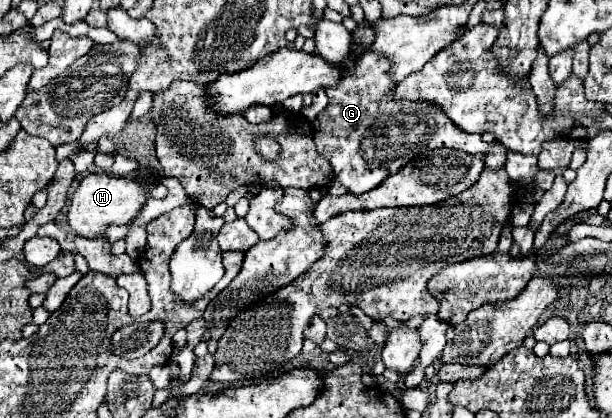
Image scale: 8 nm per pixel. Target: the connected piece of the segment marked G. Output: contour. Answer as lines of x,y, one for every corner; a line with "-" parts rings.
366,50
360,56
356,66
358,68
354,68
354,70
346,72
346,76
342,76
338,86
326,88
328,106
318,114
318,128
314,132
316,150
326,160
330,160
336,180
342,182
350,194
364,194
364,192
378,188
378,184
382,184
382,180
386,180
386,176
398,172
412,158
424,154
426,150
452,148
452,150
464,150
468,154
480,154
480,152
488,154
492,150
494,144
482,142
480,134
462,132
442,112
442,108
434,108
434,104
426,104
424,100
414,102
414,100
398,100
396,96
390,96
390,92
394,90
396,84
394,84
394,80
390,80
390,60
386,60
386,56
378,56
378,52

